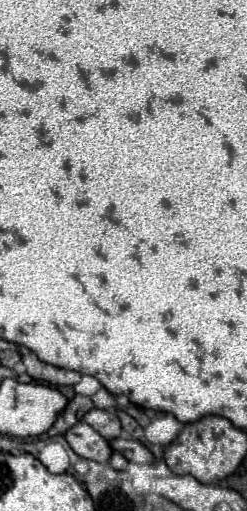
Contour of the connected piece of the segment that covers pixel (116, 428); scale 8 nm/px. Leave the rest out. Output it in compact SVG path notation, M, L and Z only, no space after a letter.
M92 408L86 416L84 422L90 424L96 432L100 432L104 438L116 438L122 432L122 424L118 420L118 416L110 410L100 410L100 408Z

